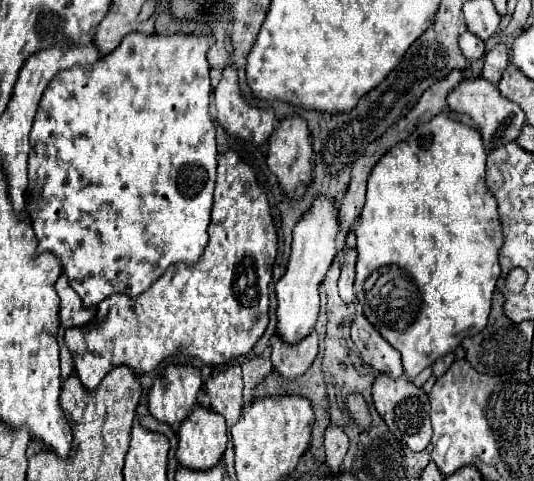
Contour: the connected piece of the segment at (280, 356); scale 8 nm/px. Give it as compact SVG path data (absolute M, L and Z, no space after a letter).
M316 330L310 332L308 338L300 340L300 344L284 344L280 336L272 336L272 366L282 376L302 376L312 360L318 354L318 334Z

